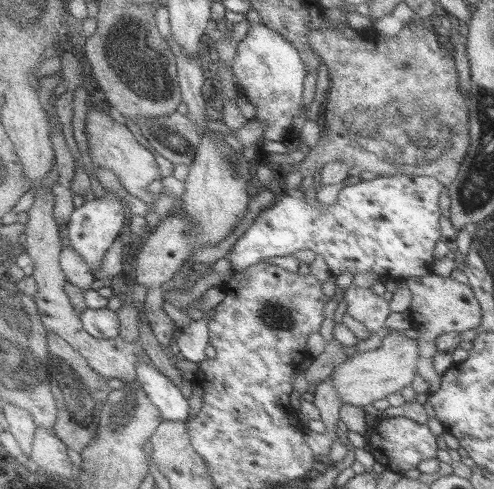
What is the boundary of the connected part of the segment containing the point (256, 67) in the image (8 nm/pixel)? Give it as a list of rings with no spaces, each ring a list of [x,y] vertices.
[[[252,17],[245,36],[235,47],[231,70],[237,91],[254,106],[254,118],[263,123],[262,137],[269,142],[282,142],[289,137],[297,137],[292,133],[291,123],[295,116],[302,114],[301,91],[306,72],[296,48]]]

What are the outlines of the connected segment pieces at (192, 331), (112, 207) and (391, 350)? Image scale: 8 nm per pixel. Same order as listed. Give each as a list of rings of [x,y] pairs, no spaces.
[[[204,310],[203,316],[196,322],[186,321],[182,326],[181,335],[176,340],[176,350],[185,360],[198,363],[206,358],[203,350],[207,348],[208,334],[207,323],[209,323],[210,310]]]
[[[105,190],[106,194],[103,196],[85,201],[81,206],[71,211],[64,234],[69,242],[68,246],[83,259],[91,274],[95,273],[95,269],[99,267],[99,260],[103,257],[108,246],[115,240],[117,232],[125,222],[124,204],[121,202],[120,196],[113,191]]]
[[[391,332],[381,339],[379,348],[375,350],[367,350],[367,352],[349,353],[343,362],[340,362],[329,373],[328,381],[335,390],[335,395],[339,397],[341,405],[347,404],[355,407],[364,407],[371,405],[376,400],[385,399],[389,394],[400,392],[401,388],[410,384],[415,376],[417,360],[417,343],[414,336],[404,332]]]

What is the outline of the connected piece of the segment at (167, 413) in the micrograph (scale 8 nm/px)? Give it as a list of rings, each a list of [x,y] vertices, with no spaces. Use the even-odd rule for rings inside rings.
[[[142,360],[135,365],[135,379],[144,390],[145,398],[160,412],[160,418],[169,422],[186,420],[189,414],[186,391],[177,388],[155,367]]]

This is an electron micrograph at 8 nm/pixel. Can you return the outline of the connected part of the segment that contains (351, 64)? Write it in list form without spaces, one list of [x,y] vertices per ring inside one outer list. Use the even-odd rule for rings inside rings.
[[[412,23],[403,25],[394,37],[386,39],[378,37],[372,28],[366,34],[356,33],[356,37],[349,38],[329,27],[306,32],[306,43],[327,68],[328,87],[323,100],[325,128],[317,143],[305,150],[304,159],[297,164],[297,170],[301,176],[309,176],[320,172],[324,164],[338,160],[348,168],[373,172],[378,177],[433,177],[442,188],[446,188],[456,177],[469,146],[468,98],[459,91],[452,51],[444,49],[444,39]]]

